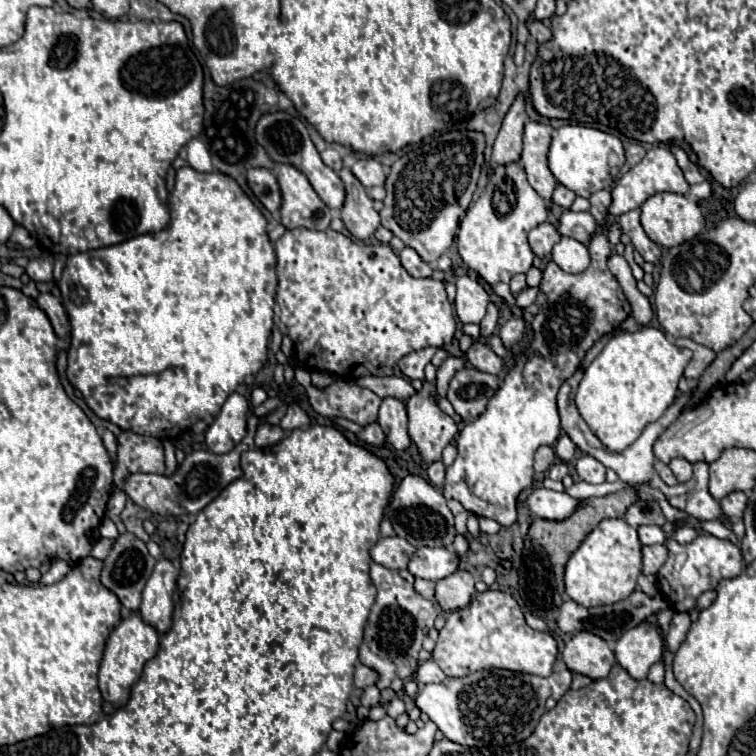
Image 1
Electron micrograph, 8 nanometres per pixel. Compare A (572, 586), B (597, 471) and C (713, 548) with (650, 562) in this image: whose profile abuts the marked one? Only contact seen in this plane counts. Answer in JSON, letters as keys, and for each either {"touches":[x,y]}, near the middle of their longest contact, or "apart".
{"A":{"touches":[642,559]},"B":"apart","C":{"touches":[666,559]}}

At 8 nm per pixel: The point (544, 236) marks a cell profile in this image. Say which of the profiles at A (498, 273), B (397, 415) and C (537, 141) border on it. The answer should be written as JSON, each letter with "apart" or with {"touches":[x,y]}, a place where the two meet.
{"A":{"touches":[529,232]},"B":"apart","C":"apart"}

